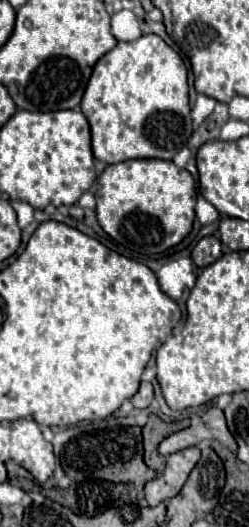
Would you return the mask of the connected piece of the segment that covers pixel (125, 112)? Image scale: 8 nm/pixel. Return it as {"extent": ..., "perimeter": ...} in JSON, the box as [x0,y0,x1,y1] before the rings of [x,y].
{"extent":[80,35,192,165],"perimeter":[[[142,35],[108,51],[94,65],[80,109],[92,127],[94,157],[106,165],[128,159],[172,159],[192,135],[186,65],[158,35]]]}

